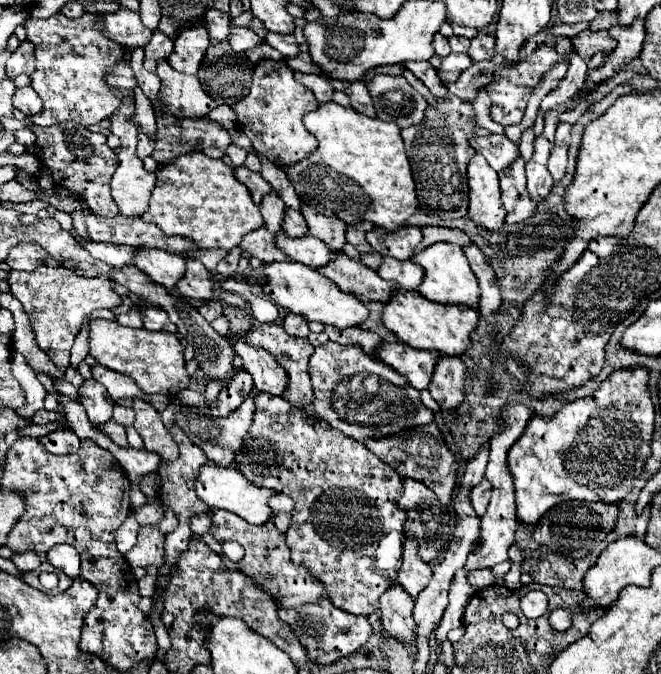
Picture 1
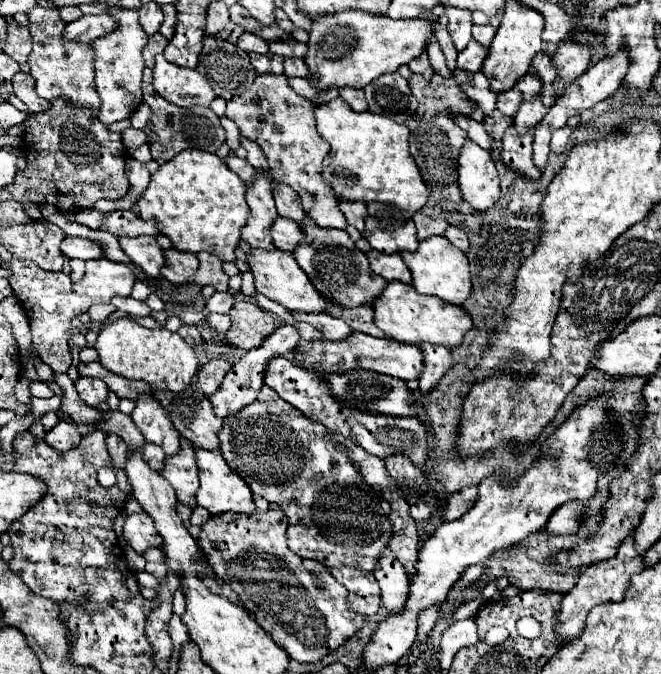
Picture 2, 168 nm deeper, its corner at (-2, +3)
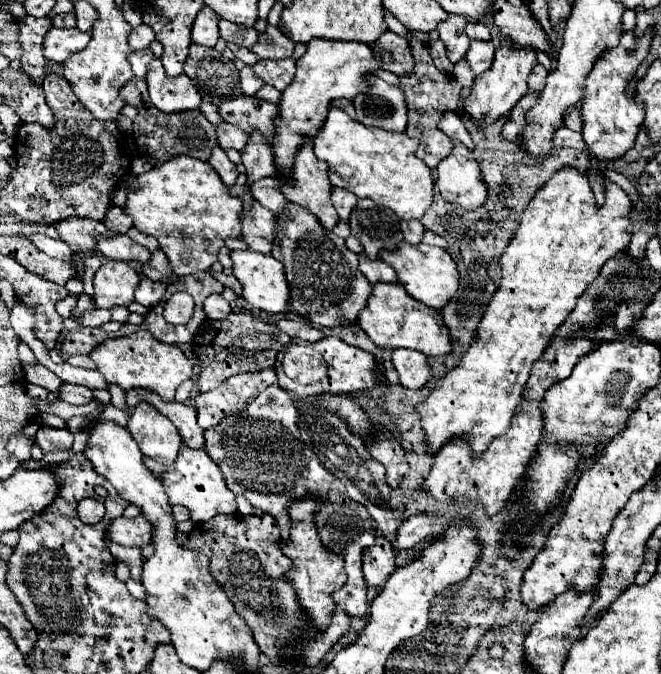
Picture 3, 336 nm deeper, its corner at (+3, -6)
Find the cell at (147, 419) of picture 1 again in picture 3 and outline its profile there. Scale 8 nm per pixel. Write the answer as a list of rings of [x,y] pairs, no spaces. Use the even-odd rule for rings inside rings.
[[[141,402],[133,408],[133,414],[126,429],[131,432],[133,440],[139,444],[139,450],[165,464],[171,466],[181,450],[181,438],[177,428],[169,418],[157,412],[151,404]]]

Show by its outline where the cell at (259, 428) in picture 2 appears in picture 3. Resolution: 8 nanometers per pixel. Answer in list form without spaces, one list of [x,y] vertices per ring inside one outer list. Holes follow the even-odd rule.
[[[269,386],[251,402],[251,406],[247,406],[247,410],[243,410],[243,414],[233,414],[219,422],[219,426],[205,430],[205,452],[221,468],[227,486],[237,496],[245,496],[261,512],[289,516],[289,506],[301,498],[313,496],[321,502],[319,512],[315,514],[315,528],[323,546],[329,548],[329,552],[343,556],[347,572],[347,582],[333,592],[333,602],[351,616],[365,618],[369,600],[367,582],[363,578],[363,550],[375,542],[377,528],[363,506],[357,504],[353,508],[355,512],[347,512],[353,506],[351,500],[339,486],[339,480],[325,470],[319,458],[315,458],[301,440],[297,418],[299,412],[295,412],[293,398],[279,386]]]

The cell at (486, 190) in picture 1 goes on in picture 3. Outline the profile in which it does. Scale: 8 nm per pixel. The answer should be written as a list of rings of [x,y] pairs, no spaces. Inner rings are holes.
[[[453,142],[453,152],[437,166],[439,194],[465,210],[477,210],[487,200],[487,184],[473,152],[461,142]]]

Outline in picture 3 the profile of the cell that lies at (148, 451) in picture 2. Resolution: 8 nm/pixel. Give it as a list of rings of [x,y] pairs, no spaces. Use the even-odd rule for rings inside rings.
[[[183,446],[179,450],[177,462],[173,464],[173,470],[165,472],[161,464],[157,464],[151,458],[145,458],[147,466],[155,472],[161,474],[163,482],[165,482],[165,492],[169,496],[169,502],[181,504],[191,512],[191,520],[193,522],[207,522],[217,514],[235,514],[237,512],[237,504],[235,504],[235,494],[227,488],[223,474],[219,470],[219,466],[207,456],[205,450],[191,450],[187,446]]]

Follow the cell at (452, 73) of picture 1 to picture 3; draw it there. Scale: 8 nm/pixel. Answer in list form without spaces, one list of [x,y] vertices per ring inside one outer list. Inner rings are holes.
[[[471,42],[465,60],[469,62],[469,68],[473,72],[473,76],[487,72],[487,68],[491,66],[491,58],[493,58],[495,46],[491,42]]]

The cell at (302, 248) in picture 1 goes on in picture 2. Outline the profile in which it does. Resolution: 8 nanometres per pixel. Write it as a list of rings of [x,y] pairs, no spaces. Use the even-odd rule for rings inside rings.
[[[278,217],[272,223],[272,241],[280,251],[294,251],[294,247],[304,239],[300,225],[292,219]]]

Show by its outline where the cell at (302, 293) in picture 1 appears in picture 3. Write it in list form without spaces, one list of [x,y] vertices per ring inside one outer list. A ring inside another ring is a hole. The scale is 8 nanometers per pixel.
[[[251,250],[231,252],[231,260],[233,260],[233,276],[241,282],[243,296],[253,308],[269,314],[287,314],[291,310],[291,292],[285,278],[285,266],[281,260],[273,258],[271,254],[267,256]]]

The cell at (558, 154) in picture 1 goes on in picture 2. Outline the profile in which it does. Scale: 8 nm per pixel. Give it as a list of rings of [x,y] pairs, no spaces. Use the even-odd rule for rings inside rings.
[[[566,125],[566,127],[560,127],[554,135],[552,135],[552,141],[550,141],[550,149],[554,151],[554,153],[564,153],[566,151],[566,143],[568,143],[568,139],[570,139],[570,135],[572,135],[572,129]]]

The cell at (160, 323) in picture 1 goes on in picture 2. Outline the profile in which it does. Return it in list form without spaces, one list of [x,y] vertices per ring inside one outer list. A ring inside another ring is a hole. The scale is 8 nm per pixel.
[[[112,297],[110,301],[116,309],[124,311],[130,317],[144,317],[150,315],[150,307],[146,305],[146,301],[136,301],[132,297]]]

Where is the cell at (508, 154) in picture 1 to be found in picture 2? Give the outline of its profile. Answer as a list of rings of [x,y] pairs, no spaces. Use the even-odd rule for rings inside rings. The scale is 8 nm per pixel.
[[[468,115],[454,117],[454,121],[456,121],[456,125],[462,127],[462,129],[468,133],[468,137],[470,137],[474,143],[478,143],[482,149],[490,149],[490,147],[492,147],[492,137],[484,131],[484,125],[482,125],[482,123],[470,119]]]

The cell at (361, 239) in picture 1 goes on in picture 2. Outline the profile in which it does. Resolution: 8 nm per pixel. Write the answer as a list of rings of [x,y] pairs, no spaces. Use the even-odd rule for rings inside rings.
[[[340,201],[340,209],[346,215],[346,221],[356,225],[360,231],[364,231],[364,215],[366,215],[366,203],[362,201]]]

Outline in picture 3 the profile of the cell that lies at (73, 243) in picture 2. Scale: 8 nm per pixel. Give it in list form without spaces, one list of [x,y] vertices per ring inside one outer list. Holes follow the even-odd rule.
[[[33,234],[31,242],[35,242],[35,246],[51,258],[57,258],[57,260],[71,260],[73,258],[71,246],[65,244],[63,240],[53,240],[53,238],[43,236],[43,234]]]

